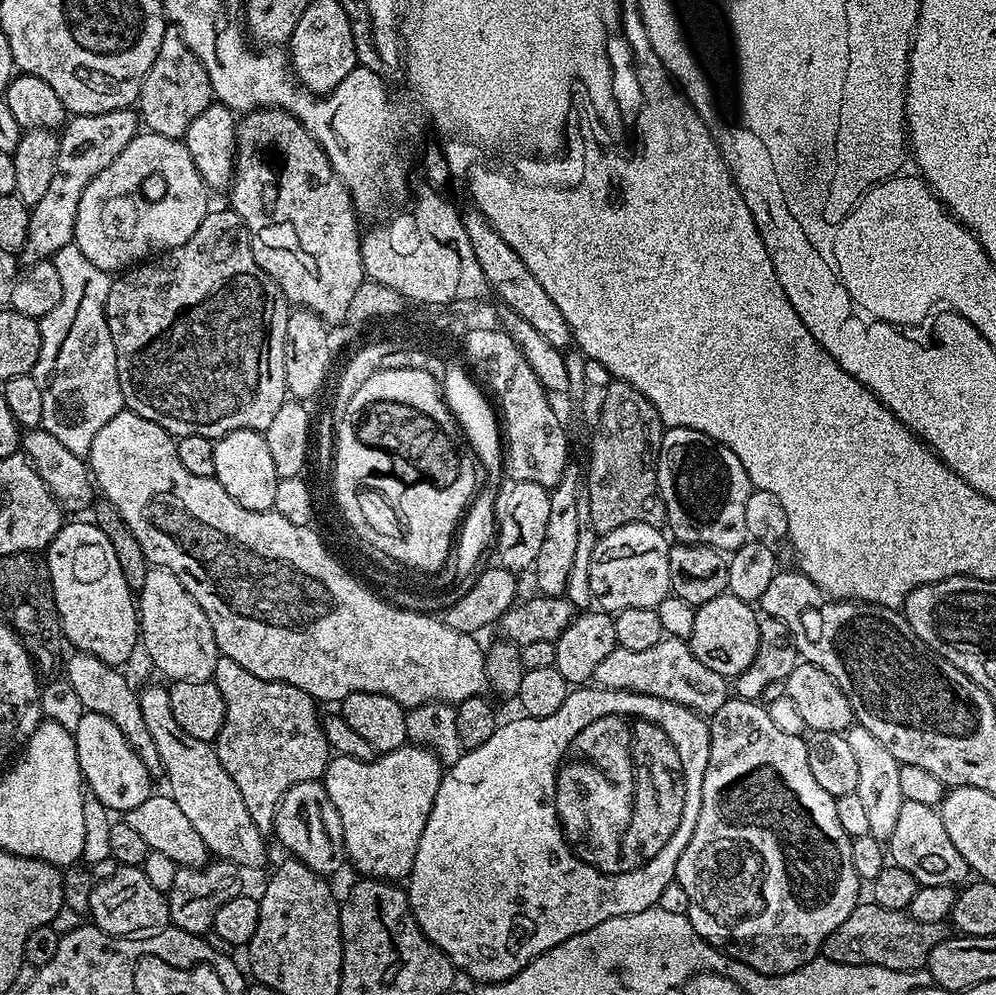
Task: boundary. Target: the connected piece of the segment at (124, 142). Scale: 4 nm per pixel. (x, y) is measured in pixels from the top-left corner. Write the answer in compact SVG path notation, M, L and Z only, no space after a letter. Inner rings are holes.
M132 110L72 116L63 125L59 133L60 149L56 159L56 173L54 178L50 178L50 187L47 188L46 195L37 204L31 205L28 213L28 237L24 243L23 259L28 259L28 262L46 260L55 256L58 250L62 250L62 246L73 243L74 218L78 214L78 202L82 198L82 190L86 190L88 183L98 174L102 174L102 170L106 170L106 166L110 166L110 162L114 162L114 158L118 158L118 154L122 154L122 150L126 150L128 143L137 135L138 116Z

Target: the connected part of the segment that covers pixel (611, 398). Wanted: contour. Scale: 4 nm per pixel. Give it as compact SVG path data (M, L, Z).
M613 379L612 385L607 385L605 402L602 404L600 421L594 427L592 436L592 453L588 456L588 472L586 468L586 520L592 523L596 534L603 534L610 530L618 530L618 526L627 524L665 523L663 498L660 496L658 478L656 477L657 449L661 442L665 427L660 421L658 410L634 386L626 382Z

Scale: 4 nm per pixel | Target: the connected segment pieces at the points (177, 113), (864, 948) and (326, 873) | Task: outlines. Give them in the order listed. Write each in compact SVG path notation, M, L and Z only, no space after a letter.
M175 30L165 31L162 46L158 46L158 54L142 82L138 101L138 116L143 127L150 132L157 132L166 138L181 139L194 118L202 114L214 103L210 78L198 62L194 50L186 46L186 42Z
M861 902L856 909L826 938L822 949L825 960L850 966L882 966L886 970L899 972L919 972L928 963L930 950L945 939L940 924L918 922L907 911L895 912L871 902Z
M320 780L298 782L286 790L276 811L274 836L280 839L281 846L288 854L301 860L311 872L319 876L332 878L340 867L345 867L342 818L338 810L334 810L334 802L330 802L330 794L326 794Z

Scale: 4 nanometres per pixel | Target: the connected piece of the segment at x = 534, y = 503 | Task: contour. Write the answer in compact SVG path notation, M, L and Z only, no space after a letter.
M512 480L500 488L496 498L496 522L494 551L500 555L499 567L509 568L511 572L523 573L523 568L531 569L538 558L538 550L542 550L542 538L546 538L546 522L550 522L549 489L538 486L538 482L518 482Z

